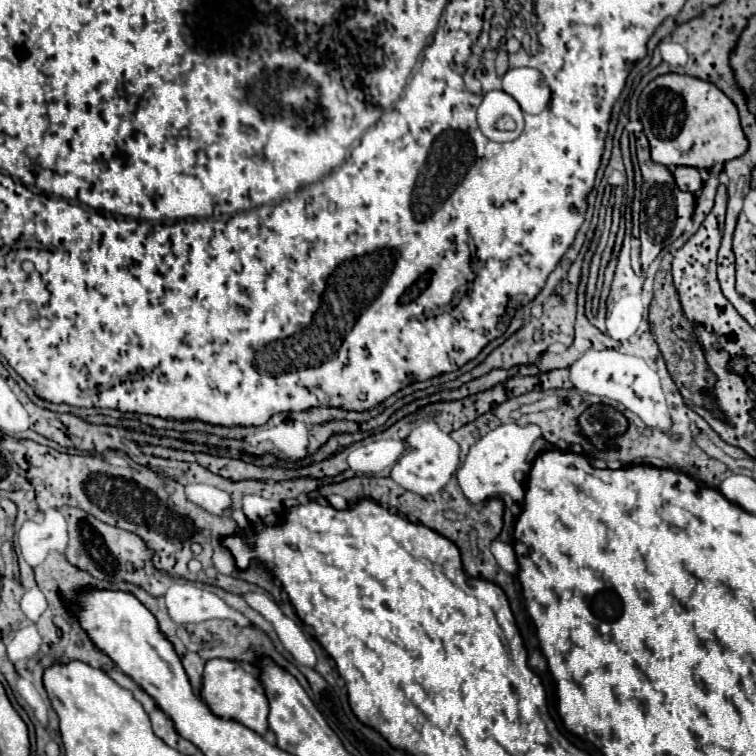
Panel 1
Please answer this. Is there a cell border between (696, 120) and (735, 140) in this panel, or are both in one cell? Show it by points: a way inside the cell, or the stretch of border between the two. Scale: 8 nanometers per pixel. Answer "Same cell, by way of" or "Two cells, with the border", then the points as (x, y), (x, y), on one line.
Same cell, by way of (700, 122)

